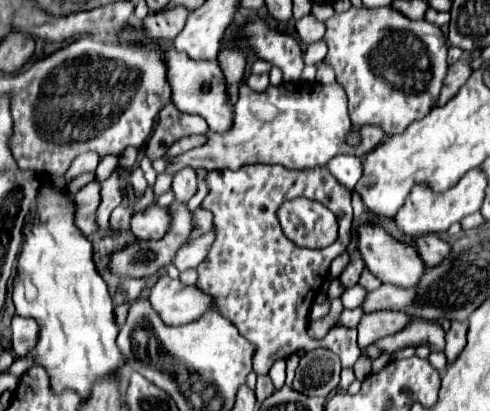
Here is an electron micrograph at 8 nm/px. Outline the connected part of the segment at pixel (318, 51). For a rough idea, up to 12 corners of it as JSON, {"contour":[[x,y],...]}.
{"contour":[[326,43],[308,45],[304,61],[316,65],[326,57]]}

